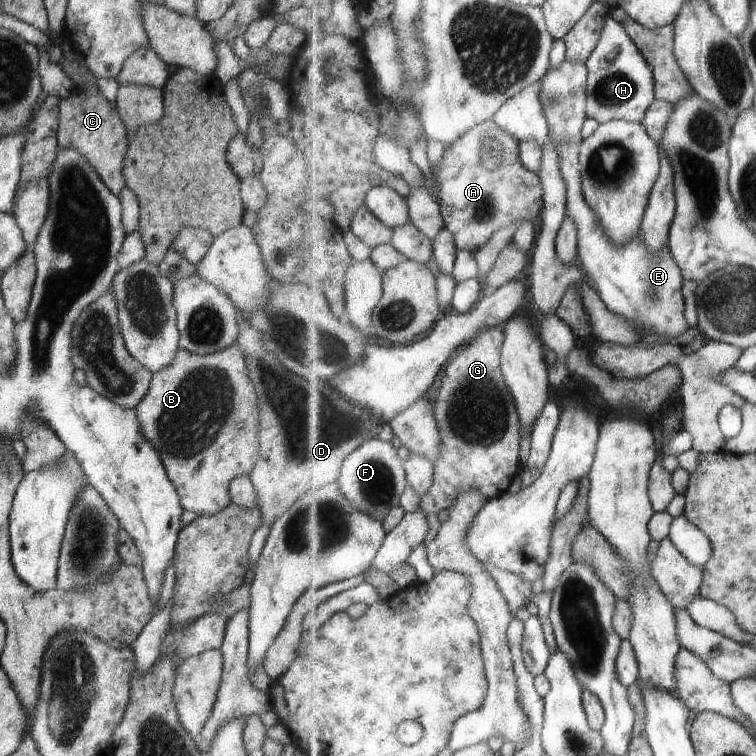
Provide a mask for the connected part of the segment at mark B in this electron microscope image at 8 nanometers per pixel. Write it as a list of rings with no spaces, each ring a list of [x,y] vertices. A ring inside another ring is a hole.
[[[235,343],[218,353],[197,356],[179,349],[174,363],[151,378],[146,396],[134,409],[141,436],[154,448],[168,480],[181,495],[181,506],[198,515],[214,515],[230,502],[229,483],[239,475],[248,475],[256,465],[258,453],[259,411],[257,397],[247,378],[244,356]]]

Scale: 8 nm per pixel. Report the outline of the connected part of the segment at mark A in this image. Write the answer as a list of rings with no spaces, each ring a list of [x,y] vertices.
[[[490,119],[464,134],[456,146],[446,152],[446,160],[438,172],[440,184],[434,184],[424,175],[424,186],[438,200],[446,226],[456,236],[459,251],[477,253],[498,230],[524,218],[539,218],[545,205],[542,180],[522,162],[521,140],[517,136]]]

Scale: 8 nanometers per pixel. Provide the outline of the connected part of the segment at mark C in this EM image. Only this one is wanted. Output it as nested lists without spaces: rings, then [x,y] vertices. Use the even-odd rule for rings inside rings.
[[[73,91],[71,96],[62,99],[58,104],[58,123],[57,146],[60,149],[73,149],[78,155],[85,157],[104,185],[119,196],[126,186],[123,161],[130,140],[116,106],[110,104],[100,91],[88,96]]]

